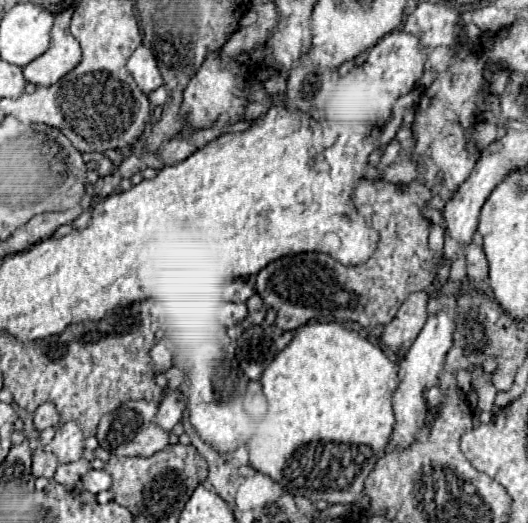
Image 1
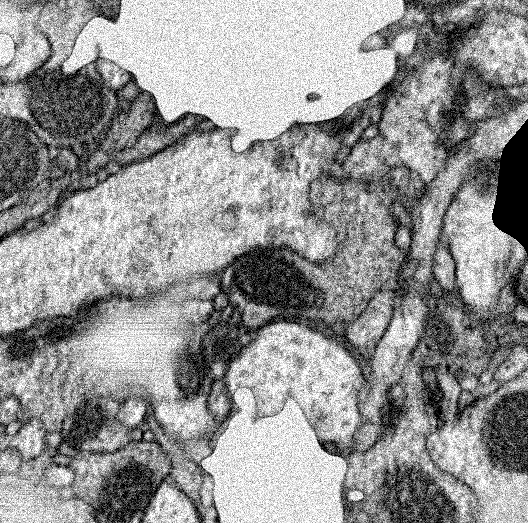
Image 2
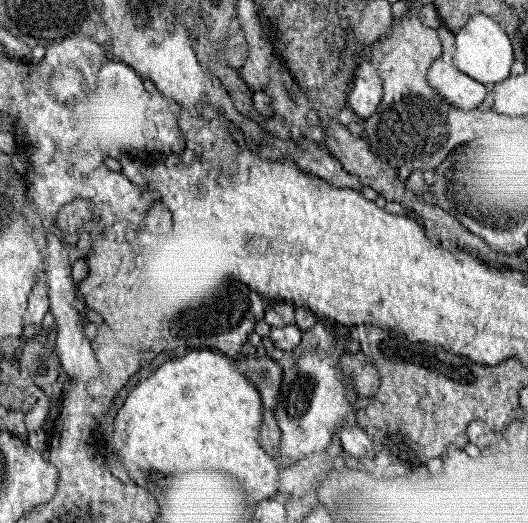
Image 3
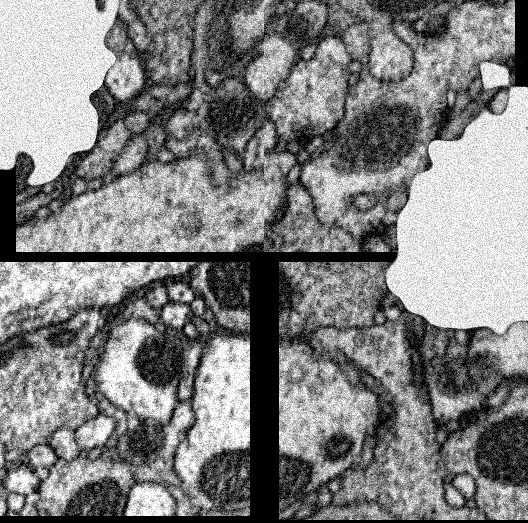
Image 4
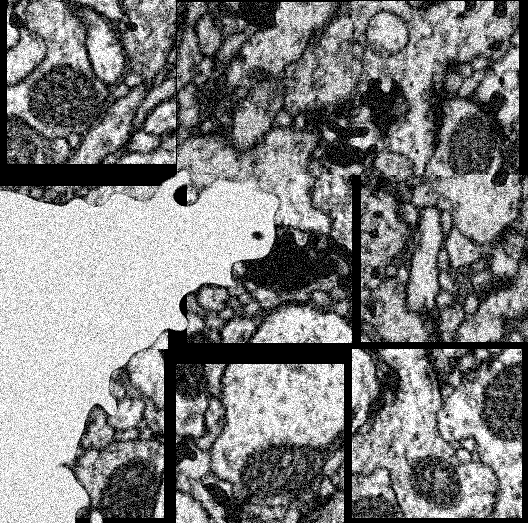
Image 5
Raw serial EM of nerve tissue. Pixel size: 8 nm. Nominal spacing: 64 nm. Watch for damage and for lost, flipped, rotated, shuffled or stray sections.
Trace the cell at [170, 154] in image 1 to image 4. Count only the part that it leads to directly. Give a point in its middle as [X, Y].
[231, 115]

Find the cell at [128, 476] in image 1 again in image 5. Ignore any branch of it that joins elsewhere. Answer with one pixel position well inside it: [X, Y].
[121, 482]

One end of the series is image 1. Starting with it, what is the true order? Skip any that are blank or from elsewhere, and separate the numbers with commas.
1, 2, 3, 5, 4

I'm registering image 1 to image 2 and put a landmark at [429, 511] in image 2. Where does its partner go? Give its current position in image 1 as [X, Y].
[465, 512]

